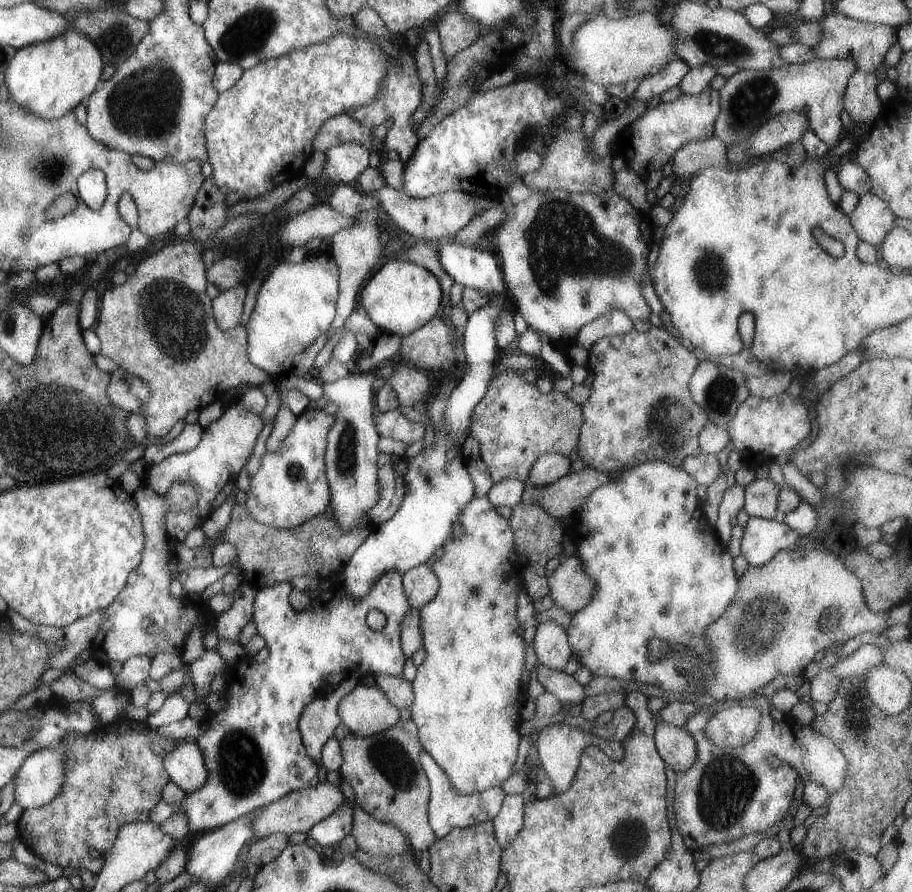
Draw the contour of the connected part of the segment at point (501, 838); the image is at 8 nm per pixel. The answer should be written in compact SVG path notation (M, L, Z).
M516 793L506 795L498 816L491 820L501 850L514 840L518 831L522 828L525 804L522 795Z

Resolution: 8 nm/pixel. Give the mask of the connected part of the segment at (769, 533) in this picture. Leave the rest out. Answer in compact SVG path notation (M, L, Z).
M750 517L743 528L741 554L752 567L772 560L782 549L794 547L803 536L785 522L762 517Z

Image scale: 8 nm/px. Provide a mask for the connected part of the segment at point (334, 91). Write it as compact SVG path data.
M335 34L334 36L328 37L326 41L317 42L315 45L310 45L303 49L293 50L288 54L259 62L256 66L246 69L234 86L231 86L228 90L218 95L212 110L210 110L206 118L204 118L205 139L208 153L207 160L212 165L212 174L210 177L212 177L214 184L216 184L225 195L229 192L236 192L236 194L240 194L246 201L268 194L286 178L286 176L282 176L282 174L288 170L290 164L294 164L294 158L296 158L296 156L304 156L304 146L306 146L308 140L310 140L310 155L313 154L313 140L320 132L324 122L333 116L348 112L348 110L356 105L368 105L376 98L384 82L388 63L389 56L384 53L384 49L372 39L350 36L347 34Z

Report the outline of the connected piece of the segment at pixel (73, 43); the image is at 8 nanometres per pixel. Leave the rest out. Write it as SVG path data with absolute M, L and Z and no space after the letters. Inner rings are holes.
M72 27L49 41L18 49L5 70L5 85L11 100L25 111L45 119L59 119L96 90L104 68L97 46Z

